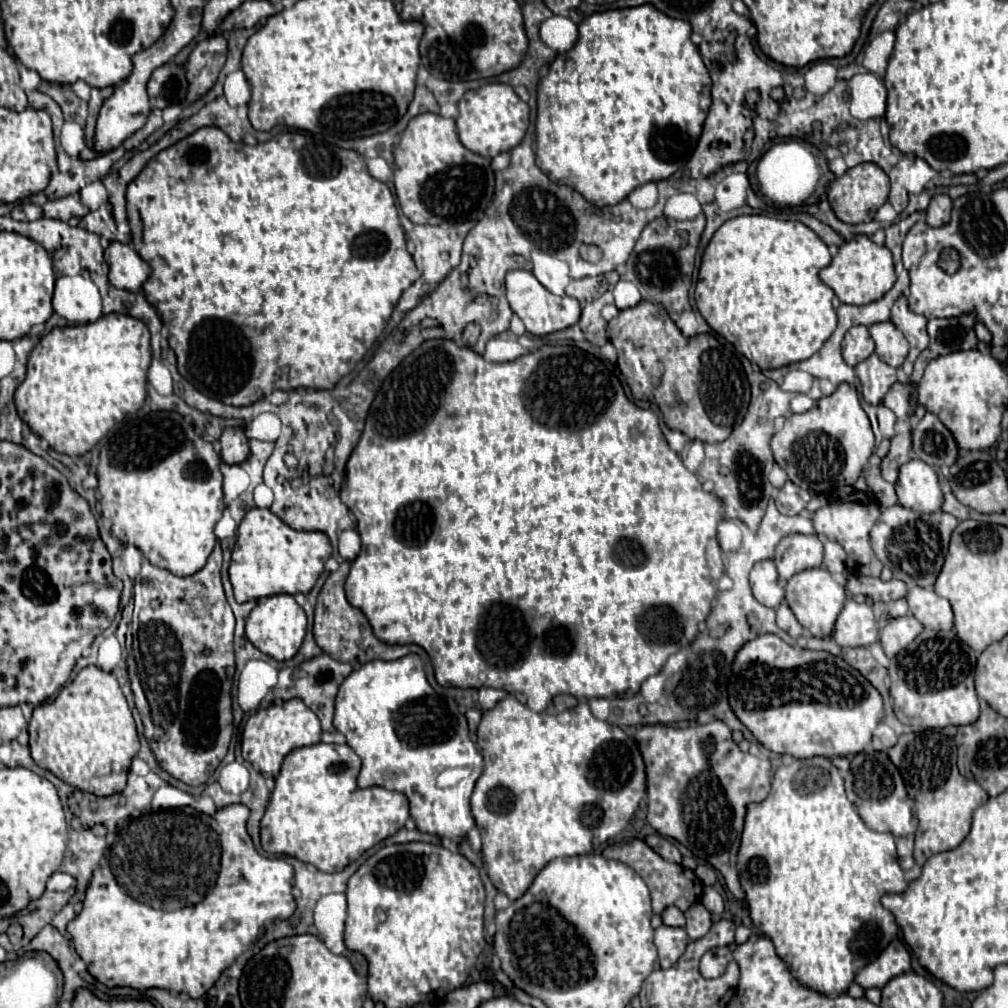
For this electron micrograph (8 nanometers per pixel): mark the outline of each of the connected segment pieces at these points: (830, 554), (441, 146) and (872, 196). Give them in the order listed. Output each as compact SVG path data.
M822 539L824 543L824 567L830 573L842 573L844 571L844 549L832 549L832 541Z
M422 113L410 119L400 143L394 147L394 185L402 213L414 223L476 221L492 201L494 173L486 157L468 151L460 143L454 119Z
M860 163L830 183L828 201L840 221L852 223L852 225L870 223L874 219L876 211L886 203L888 191L890 191L888 175L876 163Z

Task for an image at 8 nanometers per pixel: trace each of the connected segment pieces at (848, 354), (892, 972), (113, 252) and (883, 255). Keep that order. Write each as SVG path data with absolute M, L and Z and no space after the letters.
M858 325L852 327L842 343L842 357L850 367L856 367L860 361L870 357L874 353L874 341L868 333L868 327Z
M894 939L872 963L868 963L864 969L856 971L854 981L864 987L884 987L886 981L896 977L898 973L904 973L910 969L910 953L908 949Z
M110 243L104 251L106 263L110 267L110 283L118 289L126 289L132 293L138 293L144 285L144 281L150 275L150 267L148 263L136 253L136 249L132 245L124 245L124 243Z
M856 235L854 239L840 245L832 263L820 271L820 279L836 293L842 303L868 305L890 291L896 281L892 253L884 245L870 241L866 235Z

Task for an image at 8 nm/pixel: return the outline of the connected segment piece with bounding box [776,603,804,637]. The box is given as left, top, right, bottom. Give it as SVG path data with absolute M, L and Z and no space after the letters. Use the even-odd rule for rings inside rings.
M782 603L778 609L776 609L776 623L780 629L784 629L786 633L790 633L792 637L800 637L802 635L802 625L798 623L798 619L794 617L794 613L790 611L790 607L786 603Z

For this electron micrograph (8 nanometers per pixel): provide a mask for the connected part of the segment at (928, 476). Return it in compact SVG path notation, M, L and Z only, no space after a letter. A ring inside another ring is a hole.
M910 459L902 465L896 481L896 495L900 505L922 513L938 511L944 499L936 471L918 459Z

